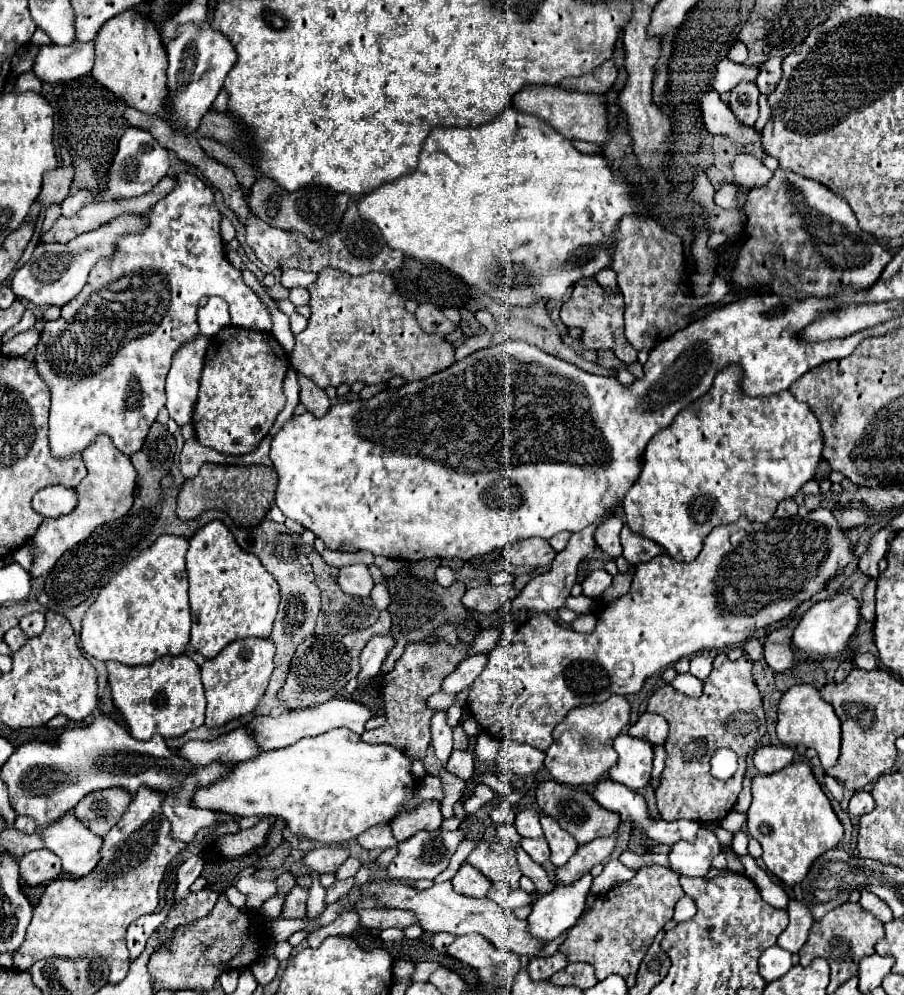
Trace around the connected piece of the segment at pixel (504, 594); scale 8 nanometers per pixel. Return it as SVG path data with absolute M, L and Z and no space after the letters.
M480 585L476 589L468 589L466 595L462 597L462 603L466 609L476 611L476 613L494 613L500 611L504 607L510 607L512 599L518 597L518 589L514 589L514 585Z

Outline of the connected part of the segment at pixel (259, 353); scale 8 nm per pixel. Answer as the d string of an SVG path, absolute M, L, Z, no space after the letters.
M228 327L210 339L204 357L198 403L192 425L200 445L228 455L244 455L258 447L284 409L284 375L290 367L286 351L270 335Z

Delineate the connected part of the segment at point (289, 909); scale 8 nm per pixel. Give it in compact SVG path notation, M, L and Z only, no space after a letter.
M297 884L286 897L281 917L284 919L302 919L305 916L306 906L304 906L304 887Z

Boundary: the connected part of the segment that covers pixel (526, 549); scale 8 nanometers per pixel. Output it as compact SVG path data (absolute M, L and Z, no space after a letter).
M522 539L504 549L504 557L510 565L526 565L526 567L546 567L554 561L556 553L552 551L546 539Z

